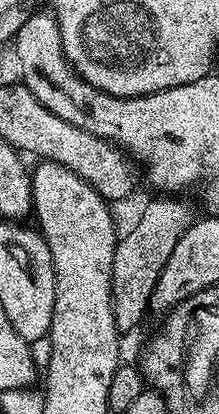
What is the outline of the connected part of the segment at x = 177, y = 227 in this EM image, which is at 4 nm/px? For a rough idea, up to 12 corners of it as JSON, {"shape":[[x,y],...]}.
{"shape":[[156,196],[114,252],[116,327],[149,313],[194,215],[180,196]]}

